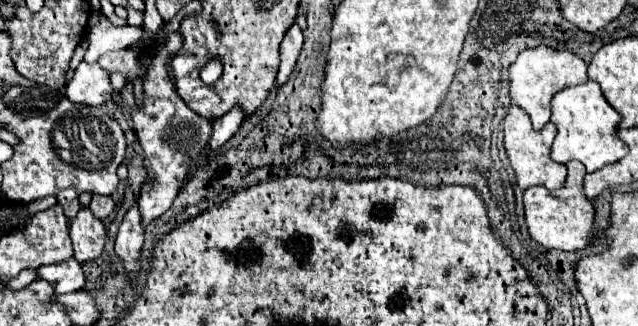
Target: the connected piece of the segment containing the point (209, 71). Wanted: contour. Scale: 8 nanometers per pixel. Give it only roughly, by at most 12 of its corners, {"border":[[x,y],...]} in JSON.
{"border":[[218,60],[202,68],[200,76],[206,84],[214,84],[222,74]]}

